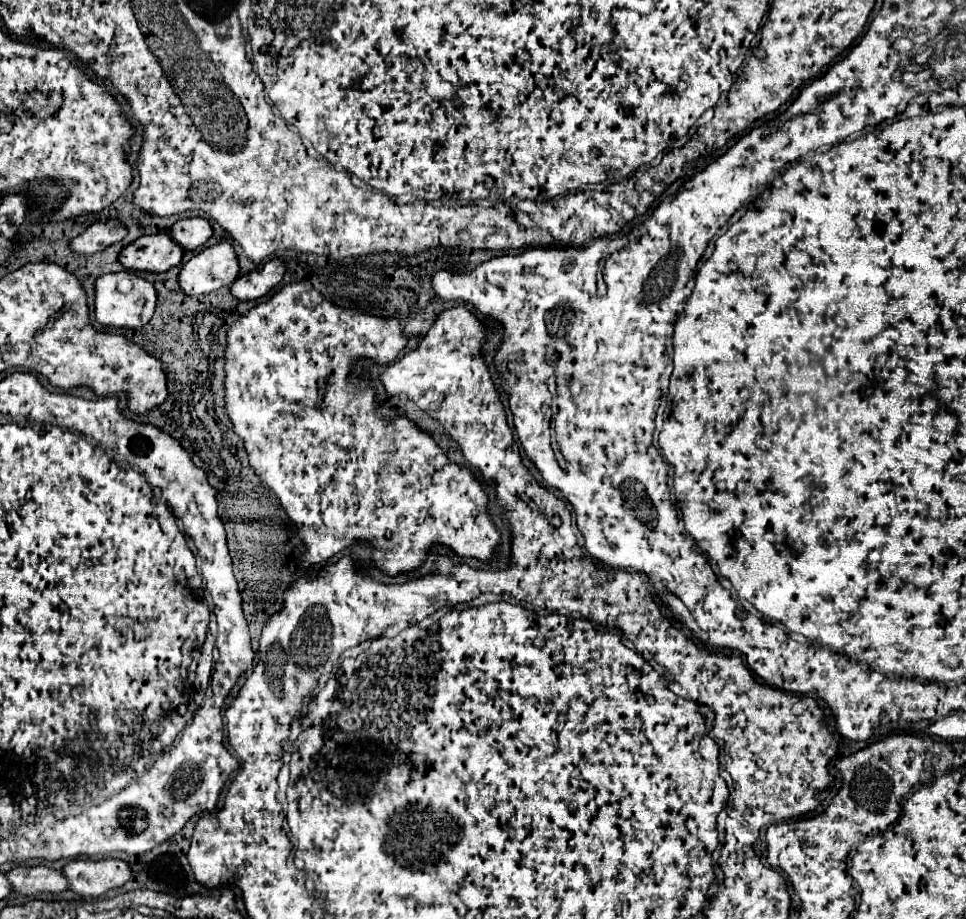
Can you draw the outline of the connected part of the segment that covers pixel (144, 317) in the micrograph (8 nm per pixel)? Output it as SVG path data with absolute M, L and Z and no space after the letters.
M122 271L122 273L110 273L110 275L100 275L94 281L94 291L96 291L96 301L94 301L94 313L96 321L102 327L116 327L116 329L140 329L144 327L156 307L156 289L152 283L144 281L132 271Z

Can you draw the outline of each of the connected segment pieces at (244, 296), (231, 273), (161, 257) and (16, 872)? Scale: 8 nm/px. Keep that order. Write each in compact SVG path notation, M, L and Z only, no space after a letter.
M272 259L264 263L262 267L238 277L230 285L230 293L242 301L260 299L268 295L280 283L282 275L284 275L284 263L280 259Z
M228 243L202 249L182 265L178 285L186 295L202 295L230 285L238 275L236 253Z
M168 235L140 237L120 251L120 263L124 269L162 273L178 265L184 249L176 245Z
M46 865L36 867L14 867L6 873L12 891L24 897L36 897L44 893L60 893L68 887L66 877L58 869L50 869Z

